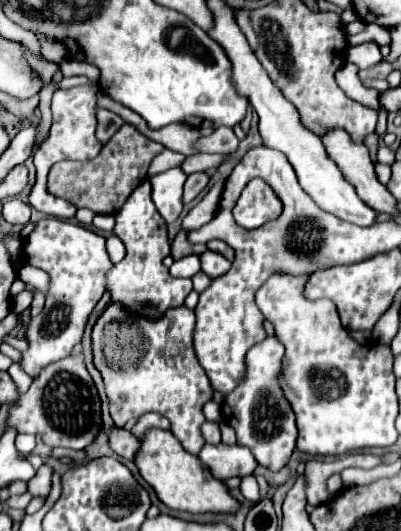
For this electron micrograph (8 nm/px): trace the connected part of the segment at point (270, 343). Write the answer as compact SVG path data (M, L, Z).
M266 337L264 341L256 343L248 353L246 353L246 375L244 379L232 389L224 403L222 403L222 415L224 421L234 427L236 431L236 443L242 447L248 447L256 461L270 471L280 471L294 447L296 447L296 421L294 413L290 409L290 403L286 397L282 397L282 389L278 385L278 373L282 369L282 345L274 337Z

